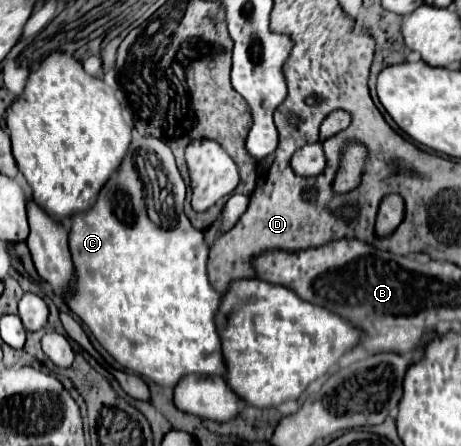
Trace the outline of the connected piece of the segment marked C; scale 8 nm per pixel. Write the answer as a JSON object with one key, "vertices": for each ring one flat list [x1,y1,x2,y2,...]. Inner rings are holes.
{"vertices":[[133,137,117,173,101,187,95,205,87,211,77,213,71,219,69,231,69,251,75,269,75,291,71,297,65,299,67,307,89,327,95,339,115,357,117,363,165,387,175,387,177,381,187,373,225,373,221,339,215,329,215,311,219,307,221,295,209,285,209,247,203,241,203,233,195,229,185,217,183,201,185,183,167,143,155,137],[141,163,145,163,143,173,157,175,161,171,165,177,159,193,161,205,157,205,153,211,149,211,147,205,147,187,139,167]]}

